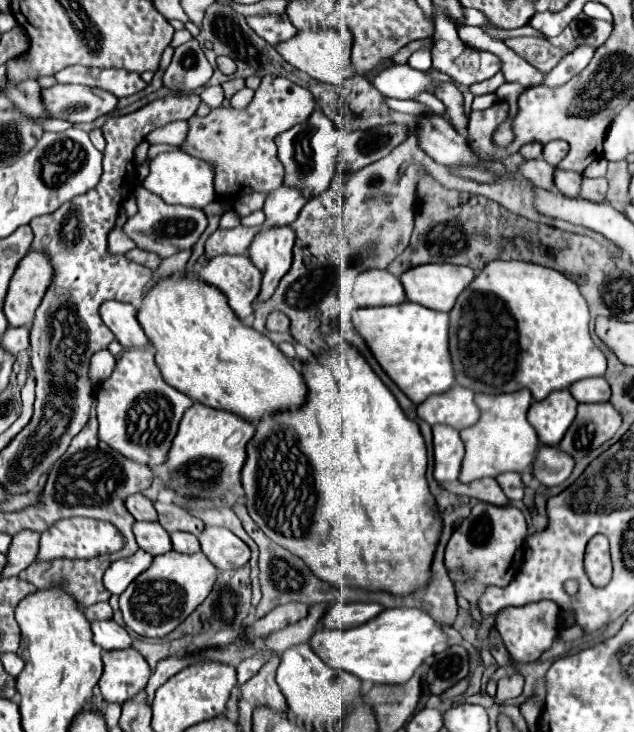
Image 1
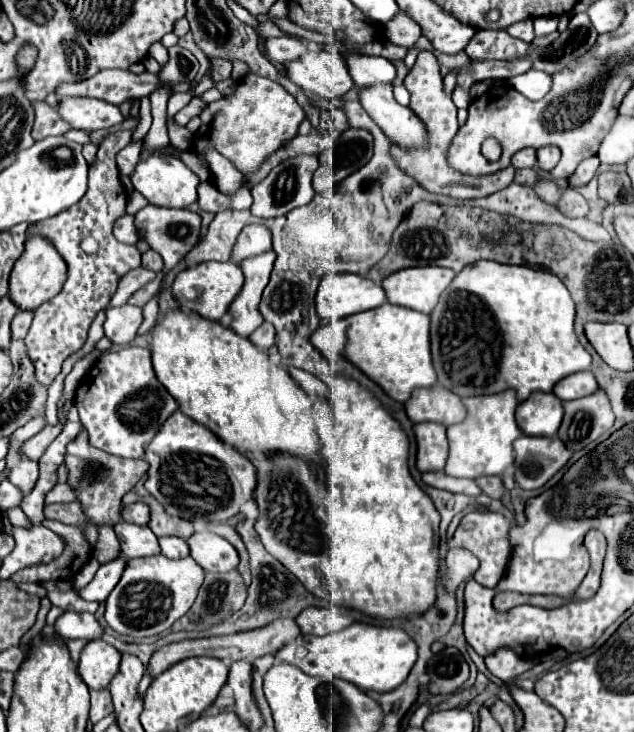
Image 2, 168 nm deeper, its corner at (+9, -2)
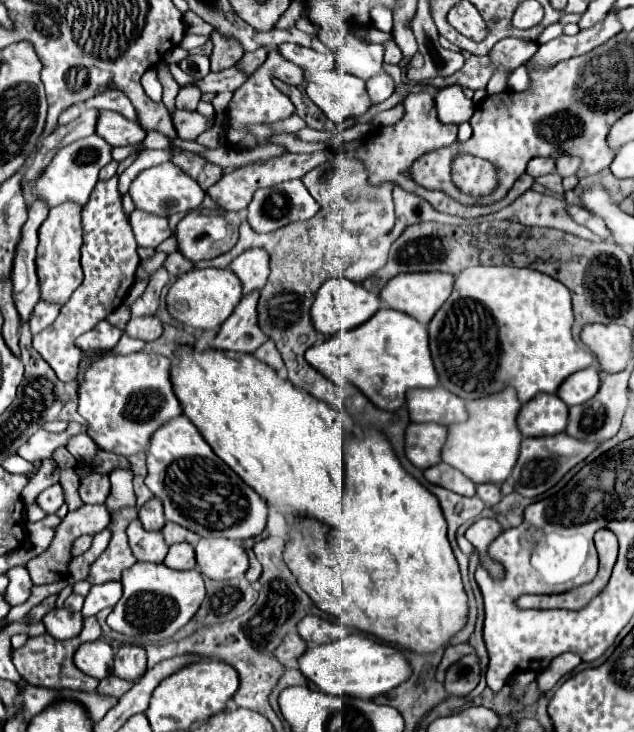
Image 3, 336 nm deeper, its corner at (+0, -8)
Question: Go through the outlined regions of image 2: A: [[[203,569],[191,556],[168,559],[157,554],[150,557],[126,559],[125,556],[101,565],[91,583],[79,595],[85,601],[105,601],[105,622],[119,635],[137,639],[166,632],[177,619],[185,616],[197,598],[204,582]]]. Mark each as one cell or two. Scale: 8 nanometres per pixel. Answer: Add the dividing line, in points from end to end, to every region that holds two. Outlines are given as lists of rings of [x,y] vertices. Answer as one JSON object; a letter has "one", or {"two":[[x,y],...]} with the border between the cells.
{"A":{"two":[[126,559],[120,578],[106,596],[105,601]]}}

